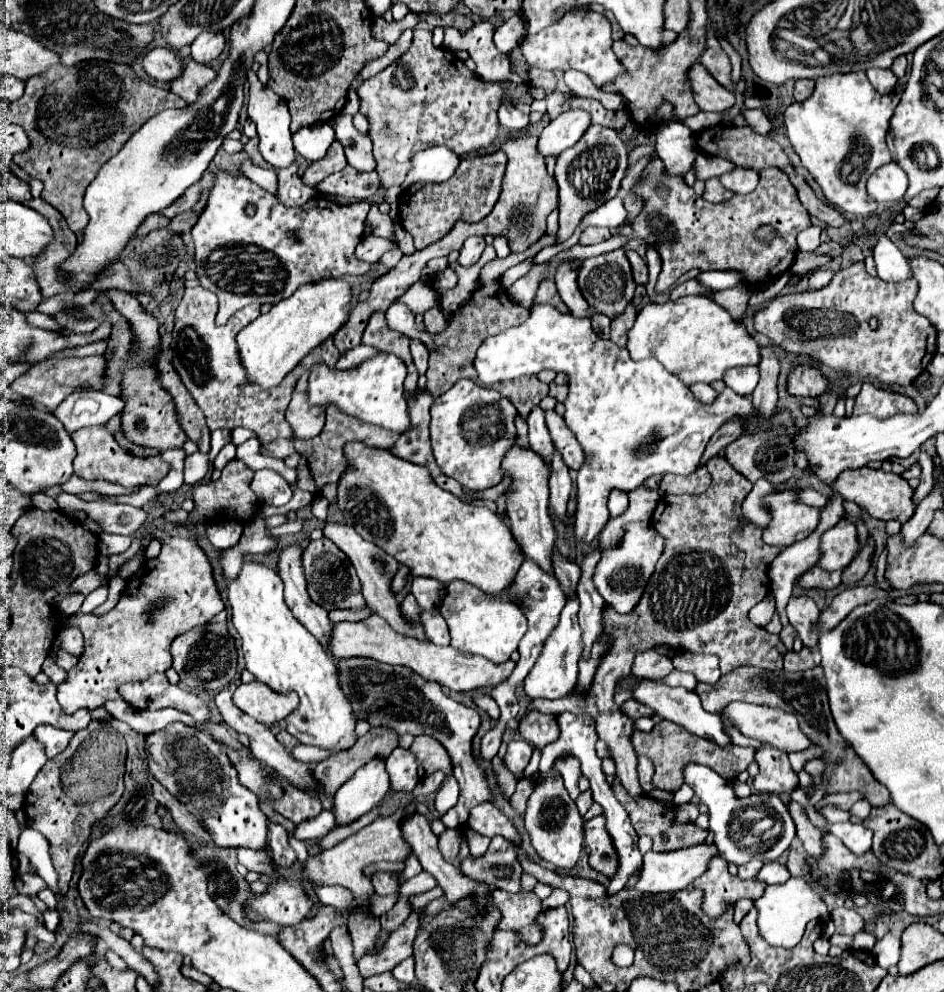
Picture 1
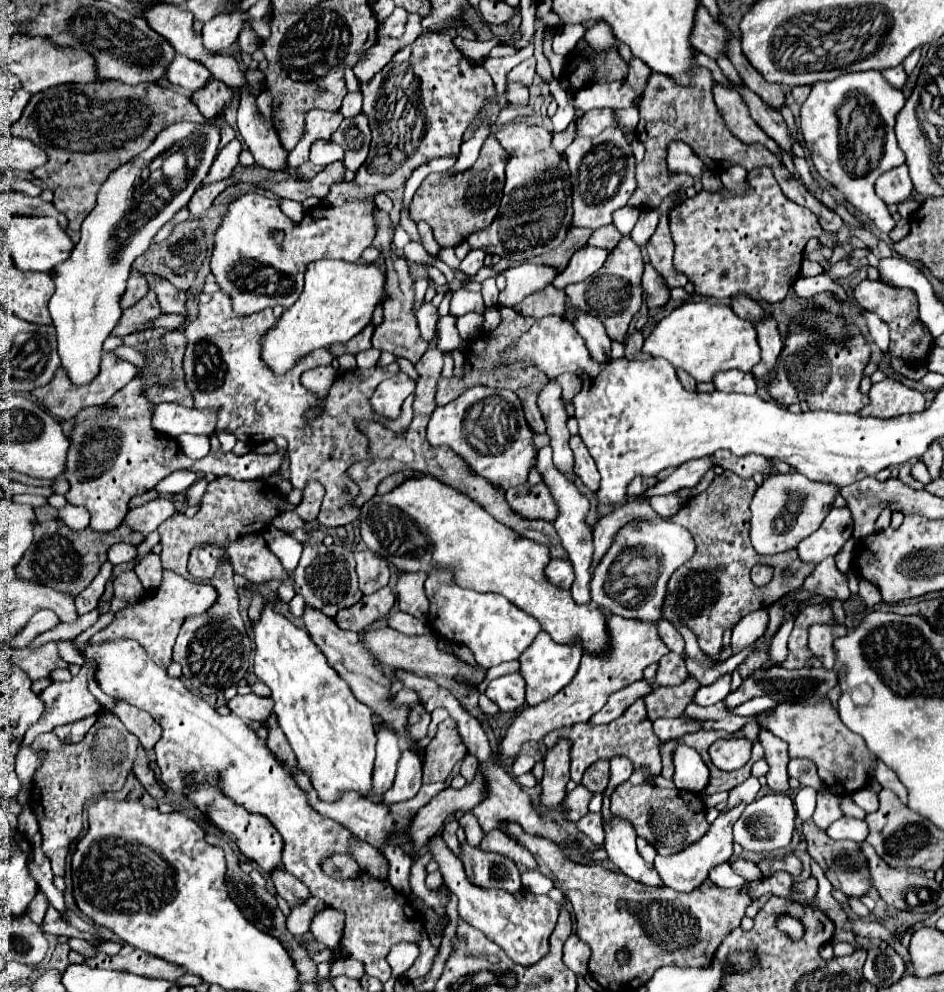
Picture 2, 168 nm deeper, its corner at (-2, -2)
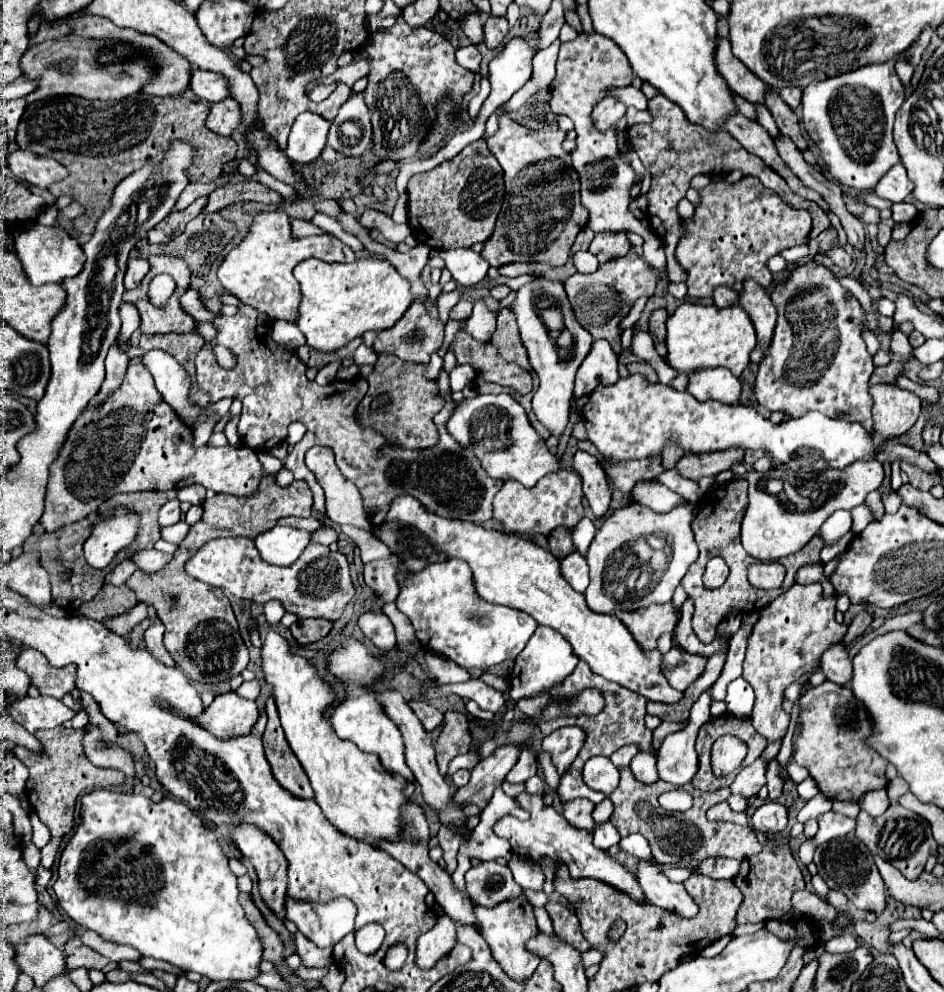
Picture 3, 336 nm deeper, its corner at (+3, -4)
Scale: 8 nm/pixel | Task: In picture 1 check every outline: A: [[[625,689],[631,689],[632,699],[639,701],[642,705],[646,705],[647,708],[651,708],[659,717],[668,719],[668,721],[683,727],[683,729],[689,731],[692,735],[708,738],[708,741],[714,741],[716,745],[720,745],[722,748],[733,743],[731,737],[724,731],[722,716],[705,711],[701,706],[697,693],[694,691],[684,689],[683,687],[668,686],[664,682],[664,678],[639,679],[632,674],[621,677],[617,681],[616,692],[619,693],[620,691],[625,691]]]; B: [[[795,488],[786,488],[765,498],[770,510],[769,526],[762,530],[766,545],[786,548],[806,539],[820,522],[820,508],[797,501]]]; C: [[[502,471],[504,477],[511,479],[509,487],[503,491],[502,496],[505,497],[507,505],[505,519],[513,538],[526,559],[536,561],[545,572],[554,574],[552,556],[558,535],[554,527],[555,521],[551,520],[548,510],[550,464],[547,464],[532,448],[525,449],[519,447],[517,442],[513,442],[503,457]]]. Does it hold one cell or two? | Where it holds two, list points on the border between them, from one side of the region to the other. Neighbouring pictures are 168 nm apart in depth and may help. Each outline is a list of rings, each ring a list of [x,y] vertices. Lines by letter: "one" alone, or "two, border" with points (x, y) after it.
A: one
B: one
C: one

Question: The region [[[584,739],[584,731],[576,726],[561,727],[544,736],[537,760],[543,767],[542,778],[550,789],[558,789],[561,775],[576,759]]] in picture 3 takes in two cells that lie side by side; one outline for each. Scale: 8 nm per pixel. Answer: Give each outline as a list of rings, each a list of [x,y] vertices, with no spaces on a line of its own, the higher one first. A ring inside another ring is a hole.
[[[567,726],[544,736],[541,753],[547,754],[559,775],[563,775],[576,759],[584,744],[585,733],[581,727]]]
[[[541,753],[538,754],[537,760],[541,763],[543,767],[543,780],[545,784],[550,787],[550,789],[557,790],[560,784],[561,775],[558,774],[557,770],[555,770],[551,758],[547,756],[547,754]]]

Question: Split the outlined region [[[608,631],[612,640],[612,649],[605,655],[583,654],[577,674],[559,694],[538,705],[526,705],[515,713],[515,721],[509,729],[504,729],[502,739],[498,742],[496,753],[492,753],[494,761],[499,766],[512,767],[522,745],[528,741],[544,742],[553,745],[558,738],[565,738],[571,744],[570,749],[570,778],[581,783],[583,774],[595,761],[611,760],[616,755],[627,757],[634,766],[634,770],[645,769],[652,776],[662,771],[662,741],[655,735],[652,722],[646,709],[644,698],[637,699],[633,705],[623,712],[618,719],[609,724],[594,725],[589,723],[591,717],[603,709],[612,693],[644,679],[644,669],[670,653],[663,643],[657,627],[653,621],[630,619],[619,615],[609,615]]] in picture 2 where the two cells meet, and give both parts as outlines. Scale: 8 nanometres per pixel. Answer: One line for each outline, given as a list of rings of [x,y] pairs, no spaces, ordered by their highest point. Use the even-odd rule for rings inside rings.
[[[609,615],[608,631],[612,640],[612,649],[605,655],[583,654],[577,674],[559,694],[547,699],[547,702],[538,705],[526,705],[515,713],[515,721],[509,729],[504,729],[502,739],[498,742],[496,753],[492,753],[494,761],[499,766],[512,767],[514,760],[520,752],[522,745],[528,741],[543,740],[547,733],[561,727],[588,722],[591,717],[603,709],[612,693],[644,679],[644,669],[670,653],[667,645],[663,643],[657,627],[653,621],[630,619],[619,615]]]
[[[644,698],[637,699],[633,705],[623,712],[618,719],[609,724],[594,725],[589,722],[576,723],[567,727],[554,729],[545,735],[544,745],[553,745],[558,738],[565,738],[571,744],[570,749],[570,778],[581,783],[583,774],[595,761],[602,759],[611,760],[616,755],[627,757],[634,766],[634,770],[645,769],[652,776],[661,774],[662,771],[662,741],[655,735],[652,722],[646,709]]]

